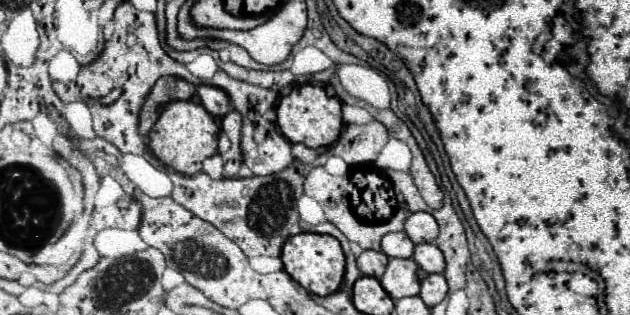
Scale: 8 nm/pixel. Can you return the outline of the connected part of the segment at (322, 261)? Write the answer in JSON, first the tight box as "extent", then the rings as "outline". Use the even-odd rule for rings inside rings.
{"extent":[282,232,344,296],"outline":[[[306,232],[290,236],[288,242],[284,244],[284,250],[282,250],[282,262],[284,262],[284,270],[290,274],[290,278],[316,296],[334,294],[342,286],[344,252],[340,248],[340,242],[334,236],[306,234]]]}

